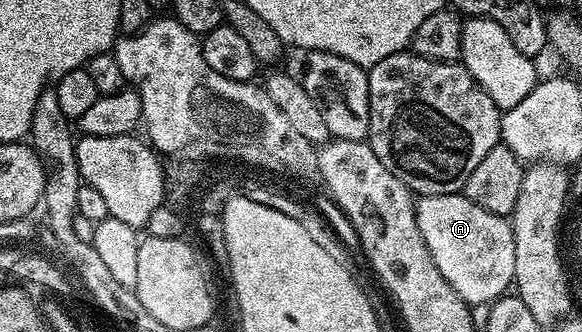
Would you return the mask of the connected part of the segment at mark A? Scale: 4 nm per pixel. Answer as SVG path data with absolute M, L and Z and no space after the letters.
M462 192L418 196L414 205L420 234L448 286L460 294L464 303L489 305L499 296L507 295L514 283L516 242L511 221L497 216L484 206L476 206Z

